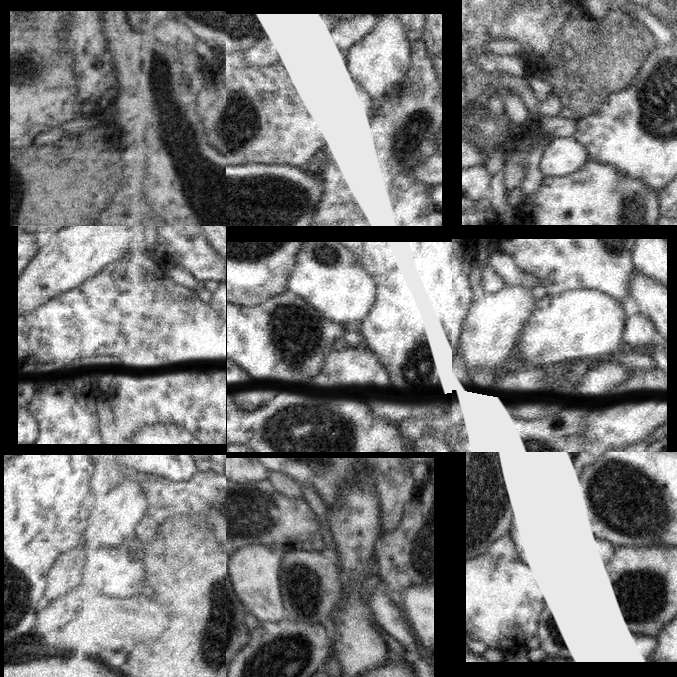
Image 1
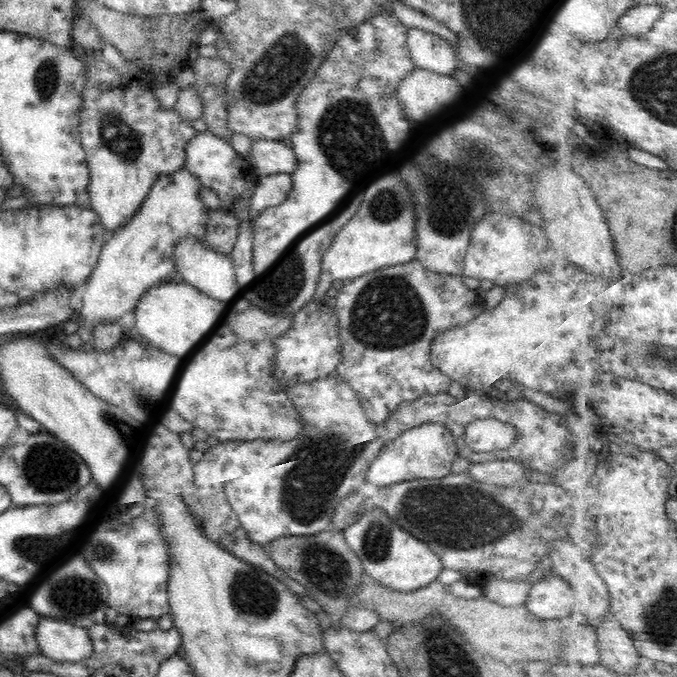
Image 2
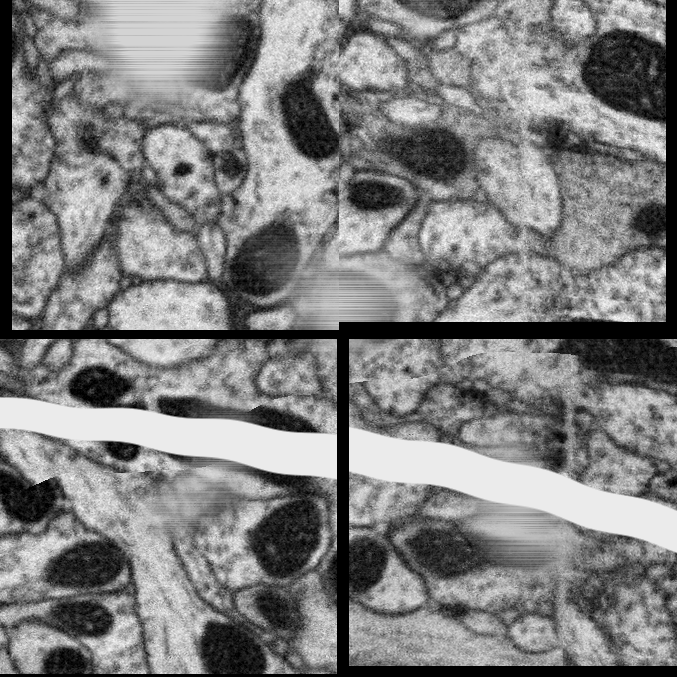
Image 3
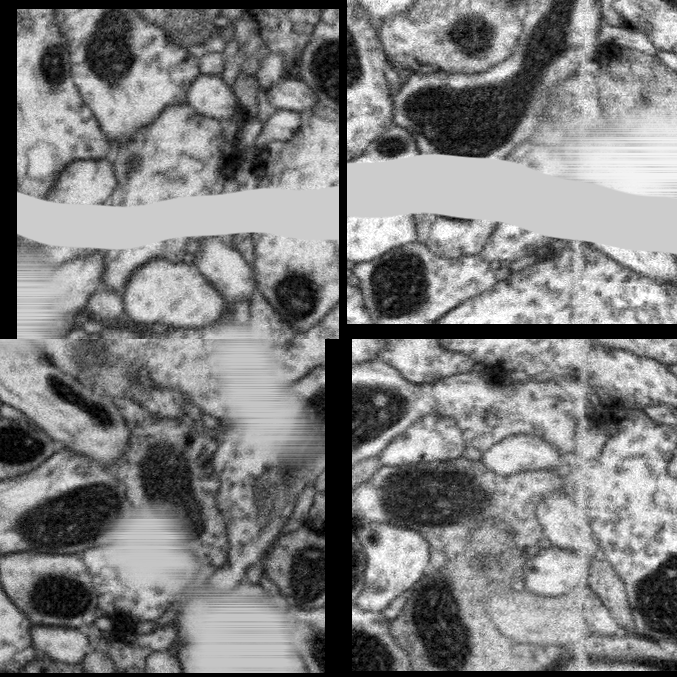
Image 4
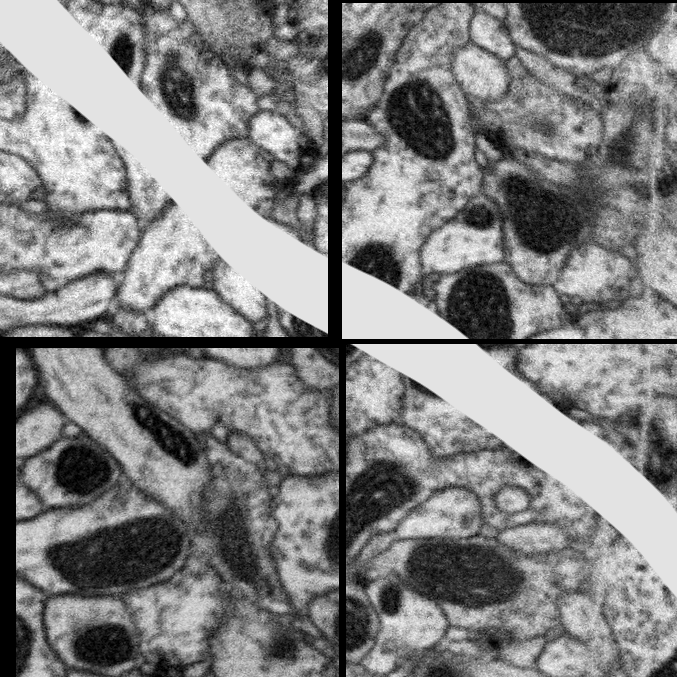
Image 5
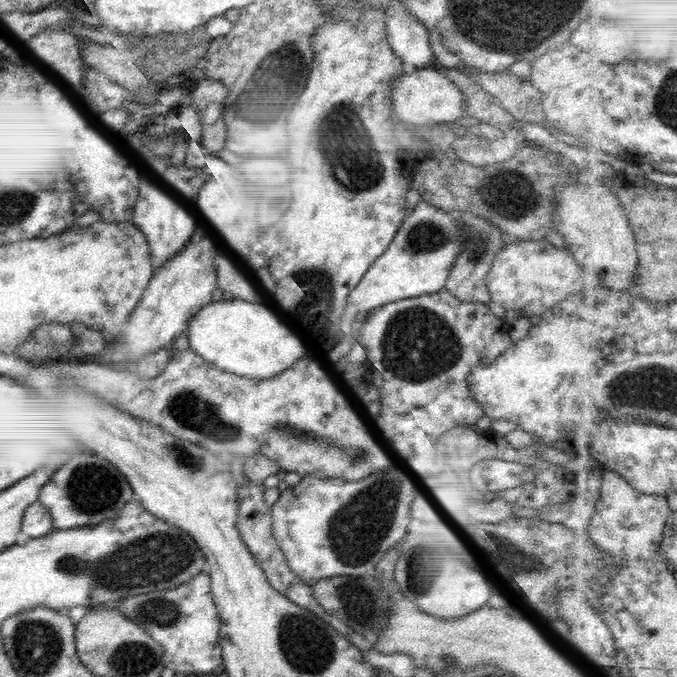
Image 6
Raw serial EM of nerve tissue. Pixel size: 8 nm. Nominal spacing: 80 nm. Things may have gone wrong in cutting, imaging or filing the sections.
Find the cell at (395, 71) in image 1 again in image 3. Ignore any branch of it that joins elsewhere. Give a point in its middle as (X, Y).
(366, 63)

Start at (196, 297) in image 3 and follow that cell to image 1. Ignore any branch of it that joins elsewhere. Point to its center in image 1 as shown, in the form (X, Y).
(572, 325)

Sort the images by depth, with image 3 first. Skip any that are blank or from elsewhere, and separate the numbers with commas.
3, 6, 2, 5, 4, 1

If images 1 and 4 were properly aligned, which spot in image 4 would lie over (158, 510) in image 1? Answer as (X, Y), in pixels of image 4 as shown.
(518, 507)

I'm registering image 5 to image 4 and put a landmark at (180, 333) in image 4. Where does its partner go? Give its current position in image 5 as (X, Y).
(225, 363)

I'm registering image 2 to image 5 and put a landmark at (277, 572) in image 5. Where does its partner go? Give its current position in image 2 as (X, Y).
(239, 524)

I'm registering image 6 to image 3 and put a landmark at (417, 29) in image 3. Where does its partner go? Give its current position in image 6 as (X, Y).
(487, 63)

